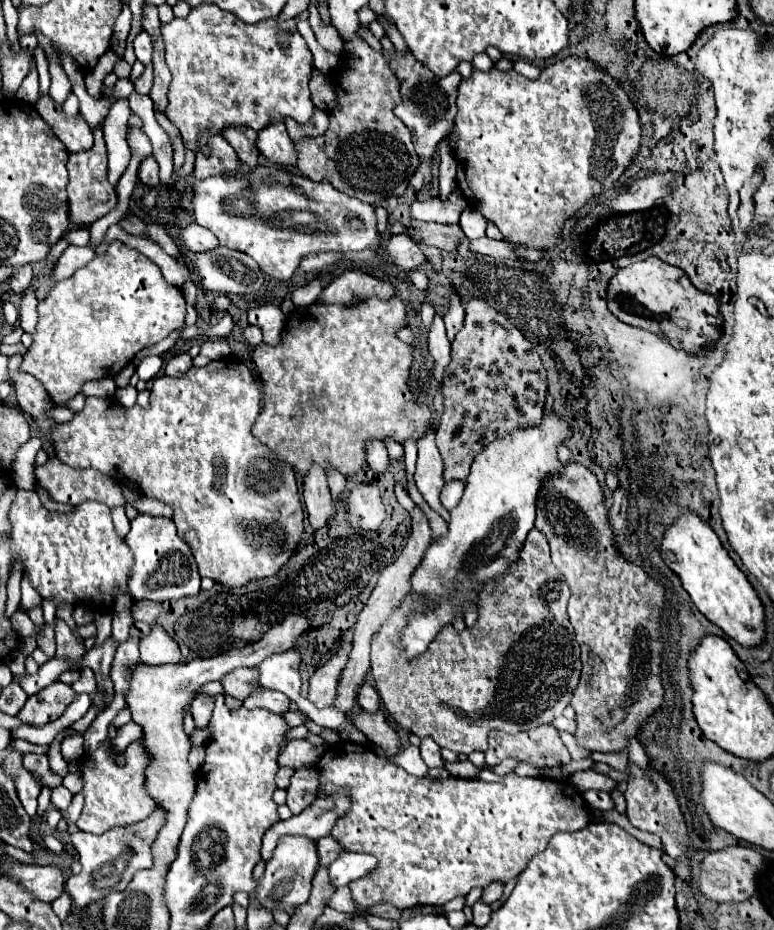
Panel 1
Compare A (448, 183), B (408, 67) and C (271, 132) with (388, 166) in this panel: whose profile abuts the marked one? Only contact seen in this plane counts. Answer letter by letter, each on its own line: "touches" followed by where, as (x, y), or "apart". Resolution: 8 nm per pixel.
A: apart
B: touches (399, 103)
C: touches (297, 155)

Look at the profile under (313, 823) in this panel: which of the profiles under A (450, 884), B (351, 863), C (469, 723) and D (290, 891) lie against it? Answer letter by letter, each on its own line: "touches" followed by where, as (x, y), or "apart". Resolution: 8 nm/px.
A: touches (349, 807)
B: apart
C: apart
D: touches (285, 836)

